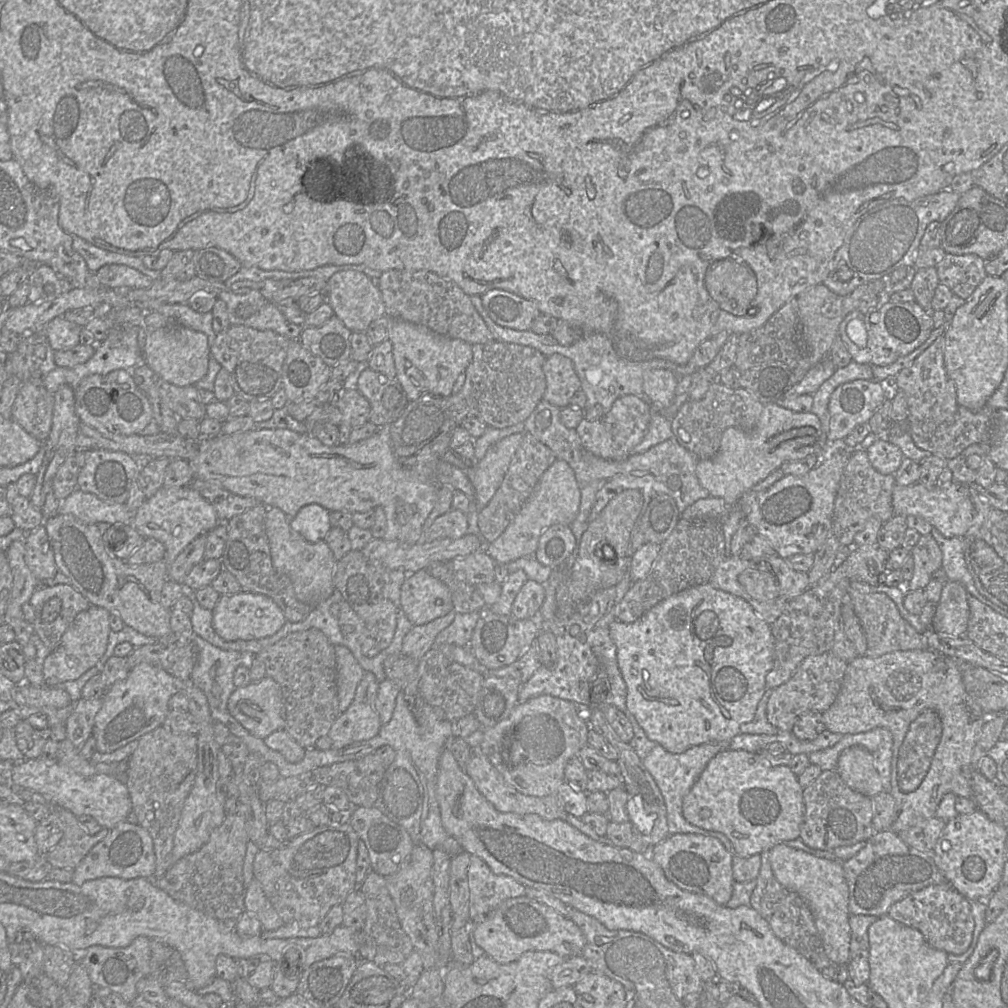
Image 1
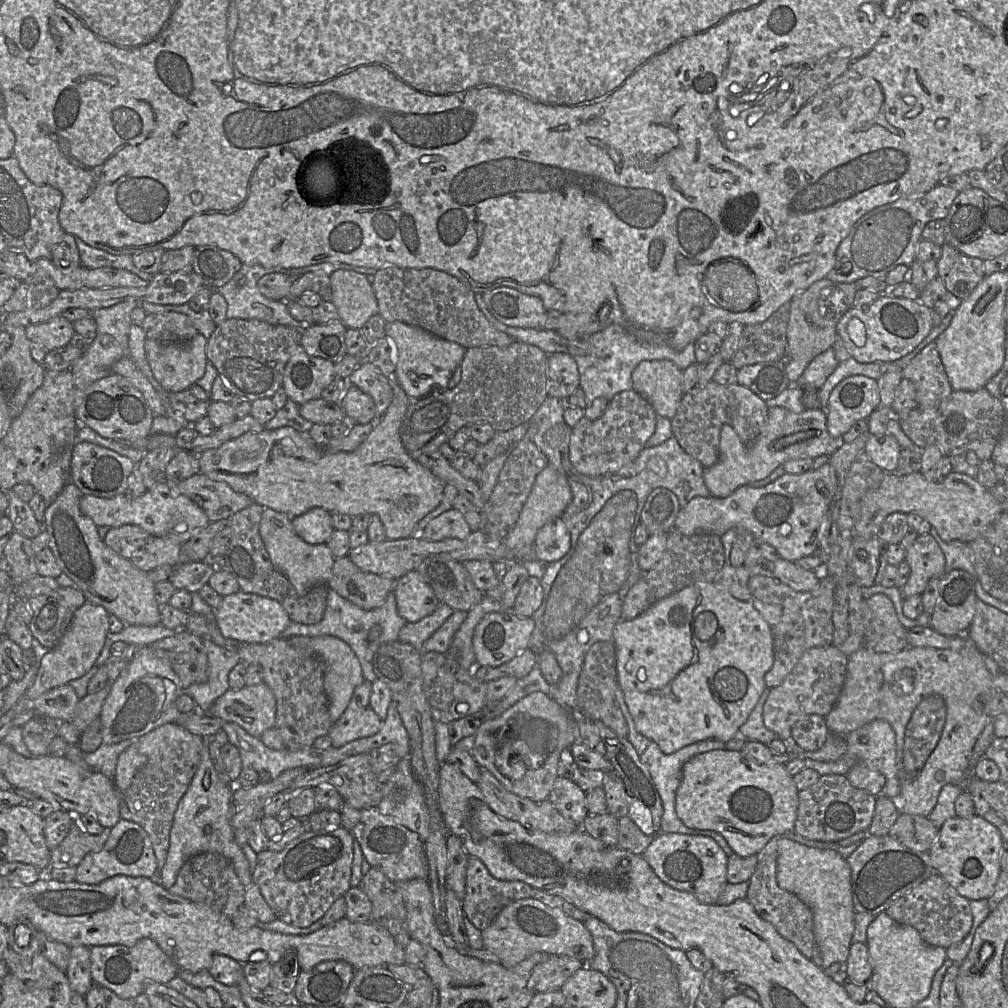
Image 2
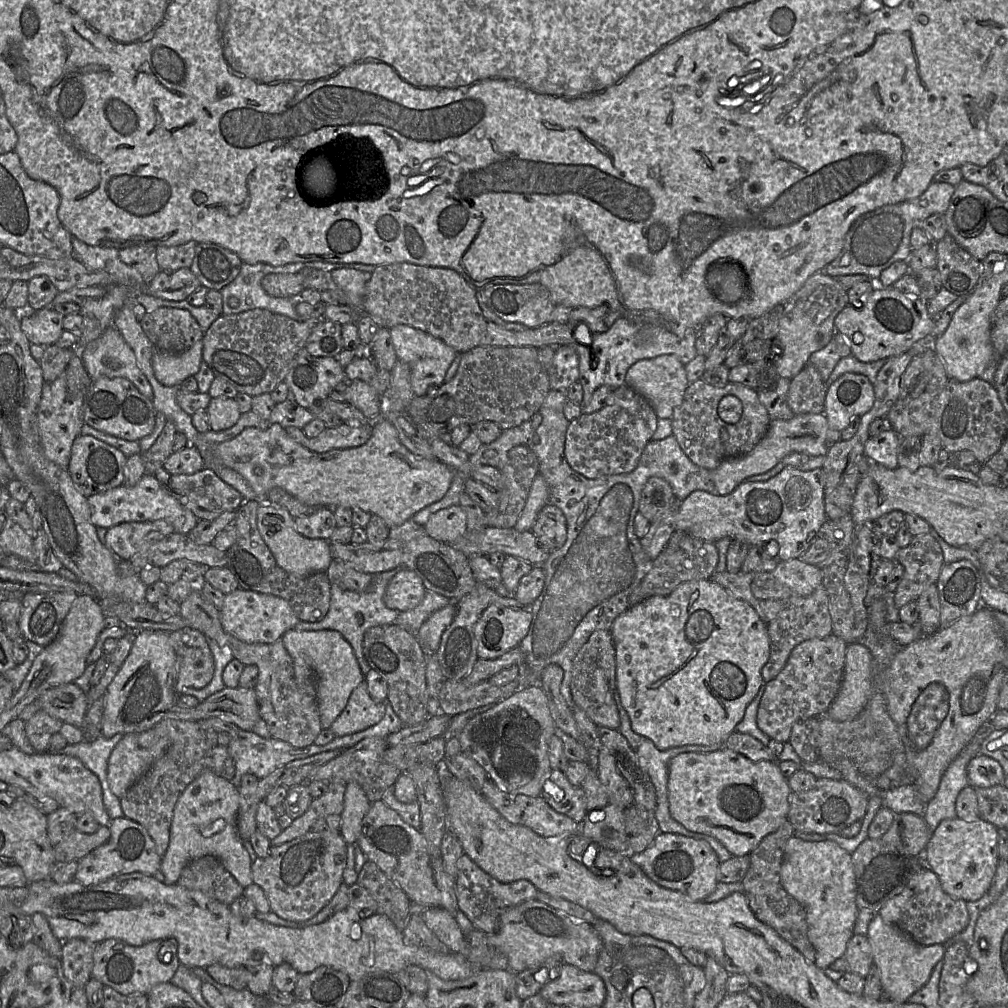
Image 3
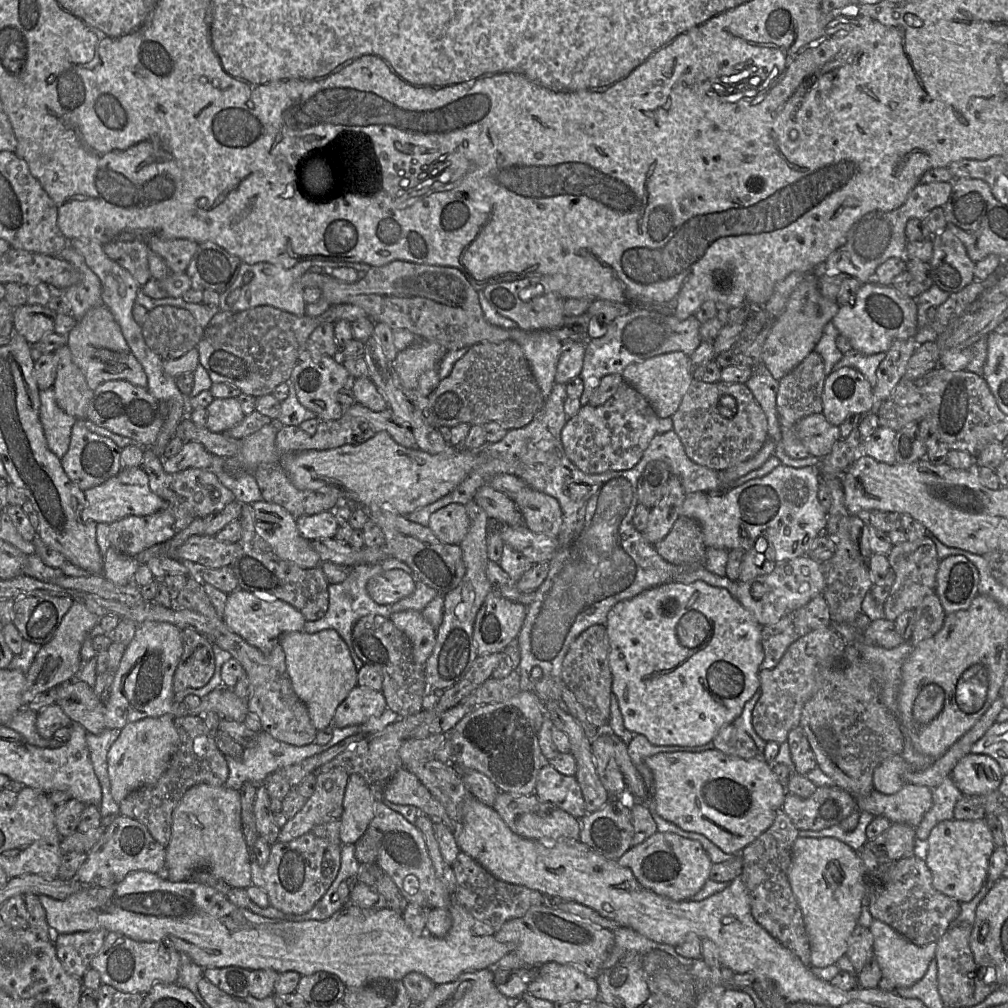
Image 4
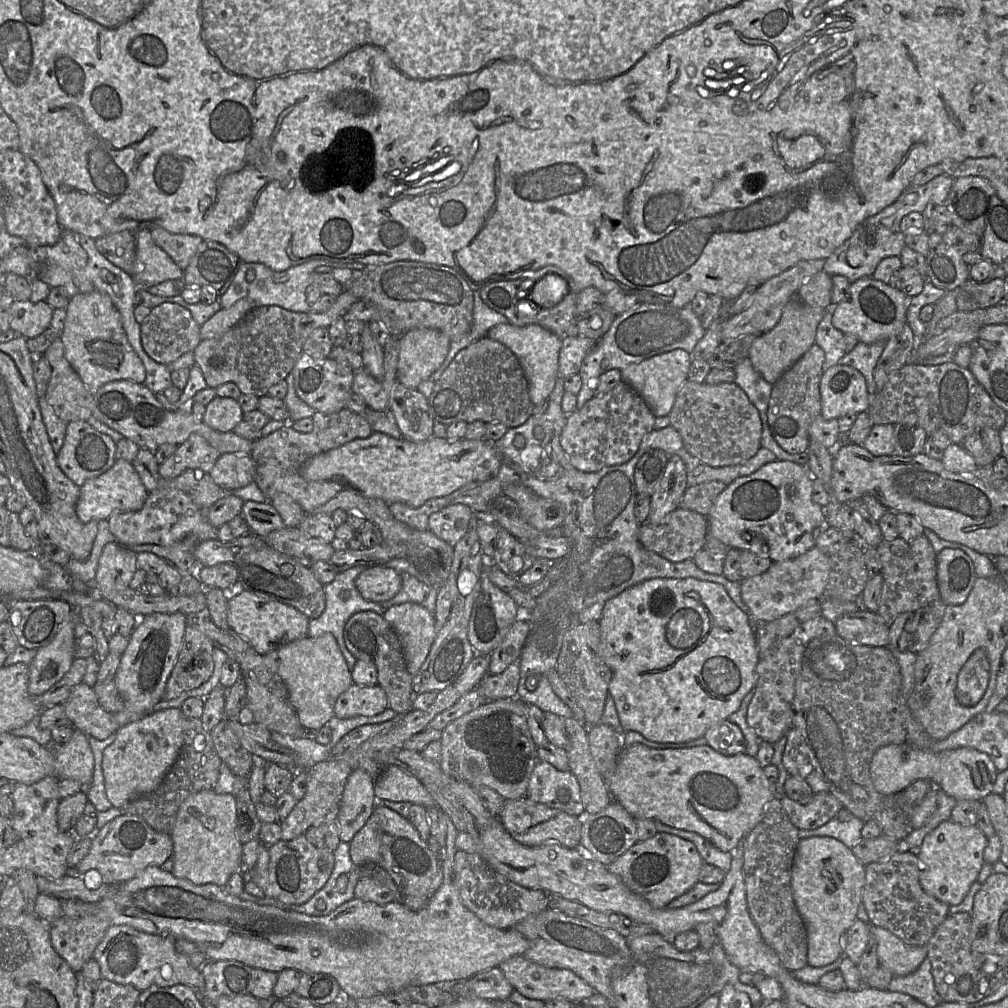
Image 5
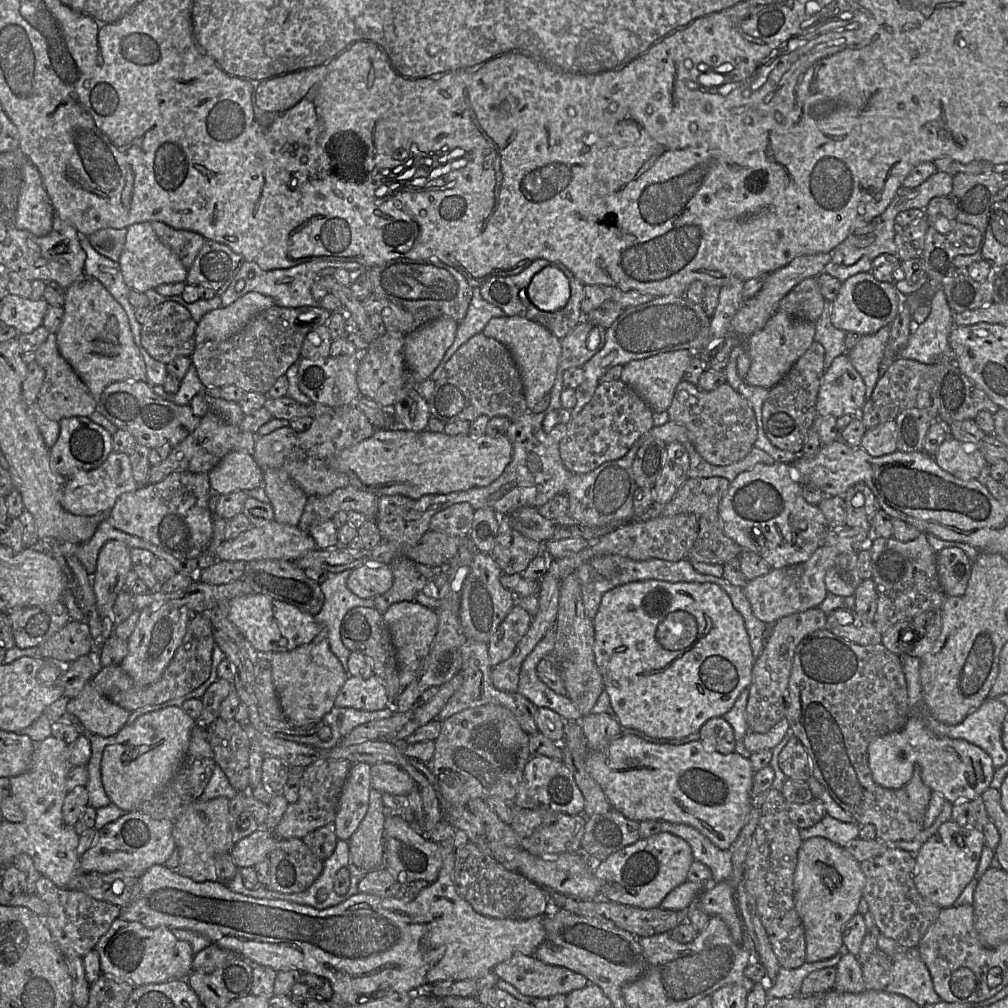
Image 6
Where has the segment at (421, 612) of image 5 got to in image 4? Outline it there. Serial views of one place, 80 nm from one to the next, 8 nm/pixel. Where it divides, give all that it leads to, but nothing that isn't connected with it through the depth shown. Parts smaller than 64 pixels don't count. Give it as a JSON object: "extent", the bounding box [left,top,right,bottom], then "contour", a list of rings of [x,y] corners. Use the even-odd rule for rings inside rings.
{"extent":[389,610,435,667],"contour":[[[414,610],[392,613],[389,619],[408,637],[416,664],[424,667],[435,647],[435,629],[426,621],[422,612]]]}

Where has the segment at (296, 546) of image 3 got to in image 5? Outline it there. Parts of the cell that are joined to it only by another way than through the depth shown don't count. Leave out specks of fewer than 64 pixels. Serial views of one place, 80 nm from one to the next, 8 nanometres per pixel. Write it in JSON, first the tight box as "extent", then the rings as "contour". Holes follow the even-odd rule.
{"extent":[240,501,286,537],"contour":[[[244,501],[240,515],[246,520],[251,533],[259,537],[265,537],[273,530],[286,527],[270,502]]]}

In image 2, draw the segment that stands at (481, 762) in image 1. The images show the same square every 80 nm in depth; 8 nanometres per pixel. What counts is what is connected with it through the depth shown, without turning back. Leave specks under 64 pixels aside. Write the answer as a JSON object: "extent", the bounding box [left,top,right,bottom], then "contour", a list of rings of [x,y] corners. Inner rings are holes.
{"extent":[477,769,580,833],"contour":[[[481,769],[477,782],[489,807],[499,816],[516,821],[524,827],[545,833],[571,833],[580,829],[575,823],[566,819],[548,800],[534,801],[520,797],[508,791],[488,770]]]}

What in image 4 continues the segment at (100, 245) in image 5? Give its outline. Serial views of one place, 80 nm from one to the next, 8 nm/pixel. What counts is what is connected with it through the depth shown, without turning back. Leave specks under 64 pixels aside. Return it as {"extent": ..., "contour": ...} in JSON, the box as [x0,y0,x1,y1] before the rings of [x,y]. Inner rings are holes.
{"extent":[103,240,151,287],"contour":[[[139,240],[109,242],[103,245],[103,251],[129,271],[141,287],[151,279],[147,243]]]}

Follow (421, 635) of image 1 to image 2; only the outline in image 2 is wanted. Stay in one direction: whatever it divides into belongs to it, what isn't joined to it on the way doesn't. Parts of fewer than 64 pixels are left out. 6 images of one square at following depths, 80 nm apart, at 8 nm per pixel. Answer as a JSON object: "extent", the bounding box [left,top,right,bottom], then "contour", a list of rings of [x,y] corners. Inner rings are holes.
{"extent":[399,603,454,651],"contour":[[[440,603],[436,610],[418,622],[407,622],[399,632],[399,641],[421,651],[423,643],[453,614],[454,610]]]}

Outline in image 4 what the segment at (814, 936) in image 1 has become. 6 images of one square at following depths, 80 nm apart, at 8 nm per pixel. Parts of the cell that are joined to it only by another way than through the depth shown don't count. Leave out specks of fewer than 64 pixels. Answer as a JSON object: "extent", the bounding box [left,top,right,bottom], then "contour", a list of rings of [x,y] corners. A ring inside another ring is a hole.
{"extent":[739,808,810,967],"contour":[[[781,808],[777,810],[773,824],[747,845],[739,856],[743,861],[742,879],[747,887],[750,910],[755,921],[798,956],[806,967],[810,967],[810,943],[803,914],[788,879],[792,848],[799,837],[798,832],[790,817]]]}

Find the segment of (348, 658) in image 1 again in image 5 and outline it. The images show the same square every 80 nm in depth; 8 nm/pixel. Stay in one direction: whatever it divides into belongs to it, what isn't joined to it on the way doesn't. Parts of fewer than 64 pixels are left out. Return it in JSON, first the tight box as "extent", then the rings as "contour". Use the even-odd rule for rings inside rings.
{"extent":[277,633,353,730],"contour":[[[331,633],[315,638],[305,637],[282,645],[277,653],[279,674],[286,684],[301,725],[306,730],[320,730],[335,716],[338,697],[353,684],[351,671],[335,637]]]}

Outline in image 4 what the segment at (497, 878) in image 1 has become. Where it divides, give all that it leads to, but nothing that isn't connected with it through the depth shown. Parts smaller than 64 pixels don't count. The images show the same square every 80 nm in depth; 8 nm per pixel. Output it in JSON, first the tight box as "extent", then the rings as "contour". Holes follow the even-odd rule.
{"extent":[452,851,543,933],"contour":[[[461,851],[452,866],[456,879],[454,900],[478,922],[490,926],[494,933],[498,932],[505,922],[522,917],[531,907],[543,904],[543,894],[539,891],[495,878],[477,861]]]}

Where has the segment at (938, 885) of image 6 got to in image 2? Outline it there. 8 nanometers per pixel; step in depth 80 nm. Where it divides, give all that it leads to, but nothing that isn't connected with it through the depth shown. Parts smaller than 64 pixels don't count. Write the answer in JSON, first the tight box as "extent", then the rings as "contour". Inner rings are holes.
{"extent":[929,816,1003,900],"contour":[[[981,816],[954,817],[946,820],[929,850],[931,863],[957,892],[968,900],[989,899],[994,893],[1001,870],[1003,837],[1000,831]]]}

